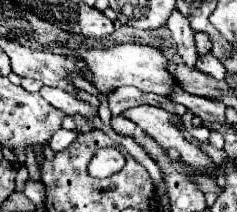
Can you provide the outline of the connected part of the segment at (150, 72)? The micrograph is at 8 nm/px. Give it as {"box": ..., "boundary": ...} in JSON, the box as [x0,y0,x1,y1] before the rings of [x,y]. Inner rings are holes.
{"box":[76,44,180,125],"boundary":[[[118,44],[112,48],[104,48],[104,50],[98,50],[98,48],[80,50],[76,56],[80,56],[88,64],[88,73],[85,76],[101,93],[98,114],[107,125],[110,125],[112,115],[105,95],[110,93],[112,88],[134,86],[140,88],[142,92],[154,92],[154,94],[162,94],[162,96],[172,96],[176,92],[176,88],[180,88],[180,84],[168,70],[170,60],[166,58],[166,54],[162,50],[158,50],[154,46]]]}

